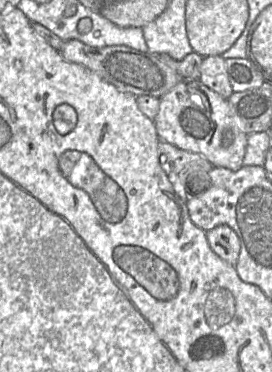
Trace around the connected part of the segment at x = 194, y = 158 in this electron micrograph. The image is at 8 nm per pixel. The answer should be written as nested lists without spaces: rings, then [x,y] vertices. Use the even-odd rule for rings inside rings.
[[[163,140],[158,143],[159,161],[165,171],[175,193],[182,201],[194,195],[193,186],[200,189],[205,188],[209,183],[208,172],[212,169],[212,164],[199,154],[189,152],[171,145]],[[196,175],[197,177],[194,177]],[[192,178],[192,183],[188,189],[188,183]]]

